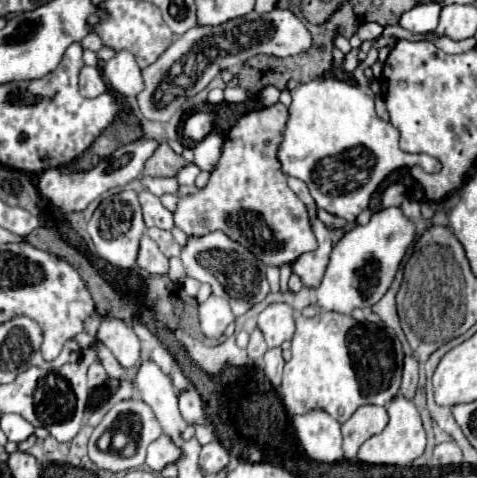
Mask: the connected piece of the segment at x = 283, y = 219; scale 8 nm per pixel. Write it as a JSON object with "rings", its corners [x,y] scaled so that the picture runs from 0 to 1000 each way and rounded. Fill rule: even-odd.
{"rings":[[[587,213],[507,243],[482,268],[465,305],[465,331],[444,356],[432,393],[373,418],[365,469],[394,494],[465,481],[486,502],[520,519],[558,556],[612,552],[629,531],[658,523],[667,510],[650,477],[642,431],[600,389],[600,368],[579,335],[600,247],[604,226]]]}

